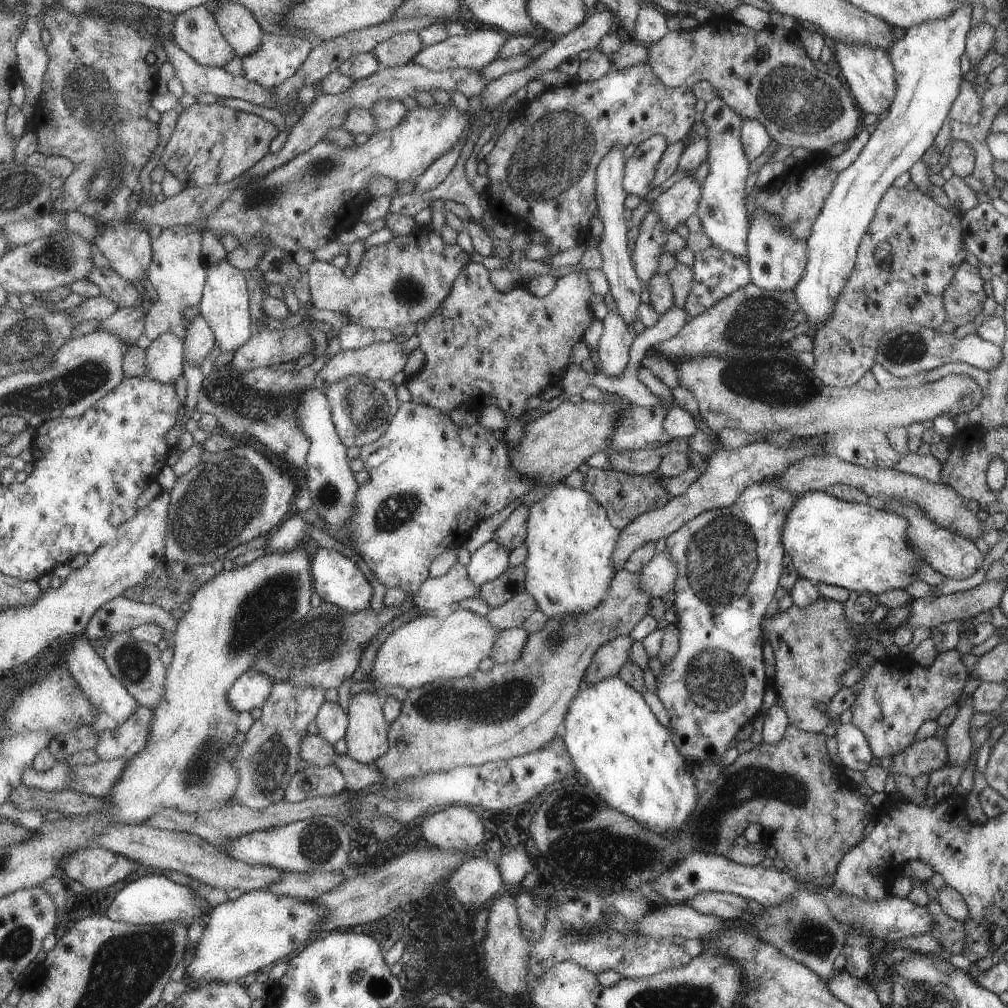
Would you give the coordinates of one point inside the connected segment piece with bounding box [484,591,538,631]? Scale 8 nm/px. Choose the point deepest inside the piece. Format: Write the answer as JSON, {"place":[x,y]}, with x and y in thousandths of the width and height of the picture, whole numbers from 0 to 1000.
{"place":[510,606]}

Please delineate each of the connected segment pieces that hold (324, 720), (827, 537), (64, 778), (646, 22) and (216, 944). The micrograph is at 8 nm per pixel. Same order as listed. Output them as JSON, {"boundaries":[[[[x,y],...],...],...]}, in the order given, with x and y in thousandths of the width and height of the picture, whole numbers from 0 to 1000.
{"boundaries":[[[[321,695],[313,712],[315,729],[326,738],[341,732],[344,726],[345,709],[340,707],[334,695]]],[[[803,487],[793,491],[780,510],[775,534],[791,571],[809,579],[828,580],[836,582],[840,587],[864,587],[870,591],[883,585],[896,584],[910,574],[906,567],[916,554],[902,542],[900,526],[901,515],[890,509],[858,499],[835,497],[816,487]]],[[[57,756],[50,765],[38,765],[31,759],[23,766],[22,776],[30,781],[37,781],[46,785],[66,783],[65,778],[69,775],[71,761],[68,757]]],[[[638,3],[635,12],[631,16],[631,25],[628,27],[628,34],[634,42],[645,46],[660,36],[660,16],[652,12],[648,5]]],[[[265,882],[239,885],[233,893],[216,897],[206,907],[189,955],[184,960],[183,973],[187,976],[234,973],[239,968],[256,964],[269,954],[284,952],[291,942],[305,937],[312,930],[314,919],[323,910],[323,903],[314,896],[285,888],[274,888]]]]}

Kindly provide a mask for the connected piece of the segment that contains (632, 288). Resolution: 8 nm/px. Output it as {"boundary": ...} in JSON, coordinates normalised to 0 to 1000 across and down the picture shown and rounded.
{"boundary":[[[608,146],[592,164],[591,173],[591,193],[592,210],[597,220],[597,232],[591,244],[597,254],[596,268],[601,274],[603,280],[603,289],[610,298],[611,308],[616,315],[625,322],[630,315],[630,310],[633,302],[636,300],[637,280],[633,276],[625,250],[622,249],[622,229],[624,223],[618,215],[618,197],[621,190],[618,186],[619,164],[617,149],[614,146]]]}

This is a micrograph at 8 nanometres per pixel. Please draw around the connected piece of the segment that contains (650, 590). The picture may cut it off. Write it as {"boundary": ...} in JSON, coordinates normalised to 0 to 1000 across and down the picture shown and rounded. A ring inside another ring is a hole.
{"boundary":[[[662,545],[650,549],[648,554],[634,567],[635,582],[647,593],[656,592],[669,585],[672,569],[671,560],[664,554]]]}

